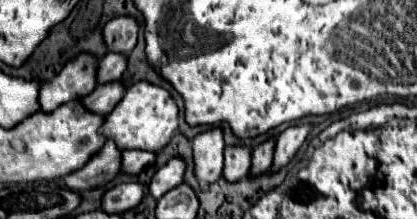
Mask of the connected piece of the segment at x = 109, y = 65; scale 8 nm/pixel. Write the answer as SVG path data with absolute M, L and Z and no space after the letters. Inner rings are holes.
M108 52L108 54L100 60L100 68L98 68L98 84L106 84L106 82L118 80L118 78L122 76L122 72L126 70L126 62L128 62L128 56Z

